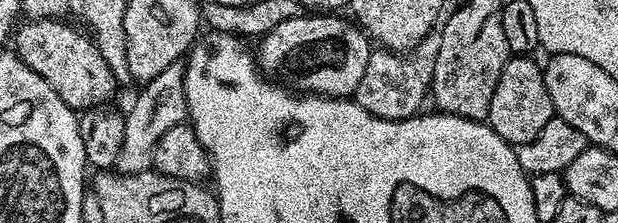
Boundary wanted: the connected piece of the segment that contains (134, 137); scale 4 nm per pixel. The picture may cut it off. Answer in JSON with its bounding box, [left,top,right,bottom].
[115,64,186,173]

